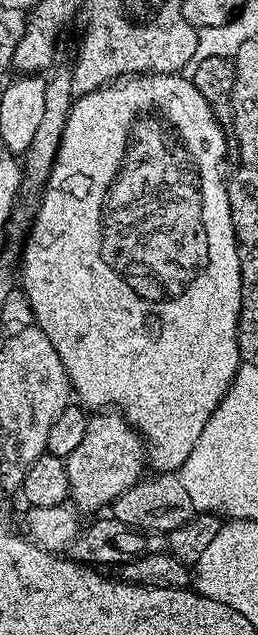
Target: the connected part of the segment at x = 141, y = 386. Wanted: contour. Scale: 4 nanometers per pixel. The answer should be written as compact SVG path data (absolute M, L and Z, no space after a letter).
M177 73L177 74L139 74L139 75L137 75L137 76L127 76L127 77L125 77L125 78L123 78L123 79L121 79L121 80L118 80L118 81L115 81L115 82L114 82L114 83L113 83L113 84L107 84L107 85L105 85L105 86L99 86L99 87L98 87L98 89L96 89L96 90L88 90L88 91L85 91L85 92L82 92L82 93L79 93L79 94L78 94L78 95L77 95L77 97L75 97L75 100L74 100L74 103L73 103L73 104L71 104L71 105L70 105L70 111L69 111L69 112L68 112L68 116L67 116L67 117L66 117L66 123L65 123L65 124L64 124L64 132L63 132L63 133L62 133L62 139L61 139L61 140L60 140L60 148L59 148L59 149L58 149L58 155L57 155L57 156L56 156L56 160L55 160L55 161L54 161L54 167L53 167L53 168L52 168L52 172L51 172L51 173L50 173L50 178L49 178L49 179L48 179L48 181L46 181L46 185L45 185L45 187L44 187L44 189L43 189L43 191L42 191L42 196L41 196L41 199L40 199L40 201L39 201L39 203L38 203L38 208L37 208L37 211L36 211L36 213L35 213L35 215L34 215L34 221L33 221L33 223L32 223L32 225L31 225L31 227L30 227L30 229L29 229L29 231L28 231L28 237L27 237L27 238L26 238L26 239L25 239L25 242L24 242L24 245L26 245L26 247L24 247L24 248L23 248L23 250L22 250L22 278L21 278L21 274L20 274L20 290L23 290L23 292L24 292L24 293L26 293L26 298L27 298L27 300L28 300L28 301L30 301L30 310L31 310L31 312L32 312L32 313L34 313L34 318L33 318L33 321L34 321L34 322L35 322L35 323L36 323L36 324L37 324L37 325L38 325L38 326L39 326L39 328L41 328L41 329L42 329L42 331L43 331L43 332L44 332L44 336L48 336L48 340L52 340L52 348L56 348L56 356L60 356L60 364L64 364L64 372L66 372L66 373L67 373L67 374L68 374L68 380L69 380L69 381L70 381L70 389L71 389L71 391L73 391L73 393L74 393L74 394L75 394L75 395L76 395L76 398L77 398L77 401L78 401L78 402L79 402L79 403L81 403L81 405L82 405L82 406L83 406L83 407L86 407L86 408L91 408L91 407L90 407L90 406L98 406L98 407L94 407L94 408L113 408L113 409L114 409L114 410L115 410L115 411L117 411L117 413L119 413L119 414L121 414L121 415L122 415L122 417L123 417L123 418L125 418L125 419L126 419L126 421L127 421L127 422L129 422L129 423L130 423L130 425L131 425L131 426L133 426L133 427L134 427L134 429L135 429L135 430L137 430L137 431L138 431L138 433L139 433L139 435L140 435L140 437L141 437L141 439L142 439L142 441L143 441L143 443L144 443L144 449L145 449L145 451L146 451L146 462L147 462L147 463L148 463L148 466L149 466L149 469L150 469L150 466L151 466L151 468L152 468L152 470L151 470L151 471L154 471L154 472L157 472L157 473L158 473L158 474L172 474L172 473L175 473L175 472L177 472L177 471L179 471L179 470L181 470L181 469L182 469L182 465L183 465L183 464L184 464L184 460L188 460L188 456L192 456L192 448L196 448L196 440L200 440L200 432L204 432L204 424L208 424L208 420L209 420L209 419L210 419L210 417L211 417L211 416L212 416L212 412L216 412L216 408L217 408L217 407L218 407L218 405L219 405L219 404L220 404L220 400L221 400L221 399L222 399L222 398L223 398L223 397L224 397L224 395L225 395L225 394L226 394L226 393L227 393L227 392L228 392L228 388L229 388L229 387L230 387L230 385L231 385L231 384L232 384L232 380L233 380L233 379L234 379L234 377L235 377L235 376L236 376L236 372L237 372L237 371L238 371L238 367L239 367L239 365L240 365L240 355L239 355L239 352L238 352L238 317L239 317L239 316L240 316L240 304L241 304L241 303L242 303L242 277L241 277L241 276L240 276L240 256L239 256L239 255L238 255L238 241L237 241L237 240L236 240L236 236L235 236L235 235L234 235L234 225L233 225L233 224L232 224L232 208L231 208L231 207L230 207L230 205L229 205L229 204L228 204L228 192L227 192L227 191L226 191L226 187L227 187L227 185L228 185L228 182L227 182L227 179L226 179L226 178L225 178L225 177L224 177L224 174L223 174L223 178L222 178L222 170L221 170L221 166L222 166L222 161L224 161L224 160L225 160L225 158L226 158L226 138L227 138L227 142L228 142L228 134L227 134L227 131L226 131L226 134L225 134L225 132L224 132L224 131L222 131L222 130L225 130L225 129L224 129L224 126L223 126L223 123L221 123L221 122L219 122L219 121L218 121L218 118L217 118L217 116L216 116L216 115L214 115L214 113L213 113L213 112L212 112L212 110L211 110L211 108L210 108L210 105L209 105L209 104L208 104L208 100L204 100L204 96L200 96L200 92L196 92L196 84L195 84L195 83L194 83L194 81L192 81L192 80L191 80L191 79L190 79L190 78L189 78L189 77L186 77L186 78L182 78L182 77L186 77L186 76L183 76L183 75L182 75L182 74L181 74L181 73Z

